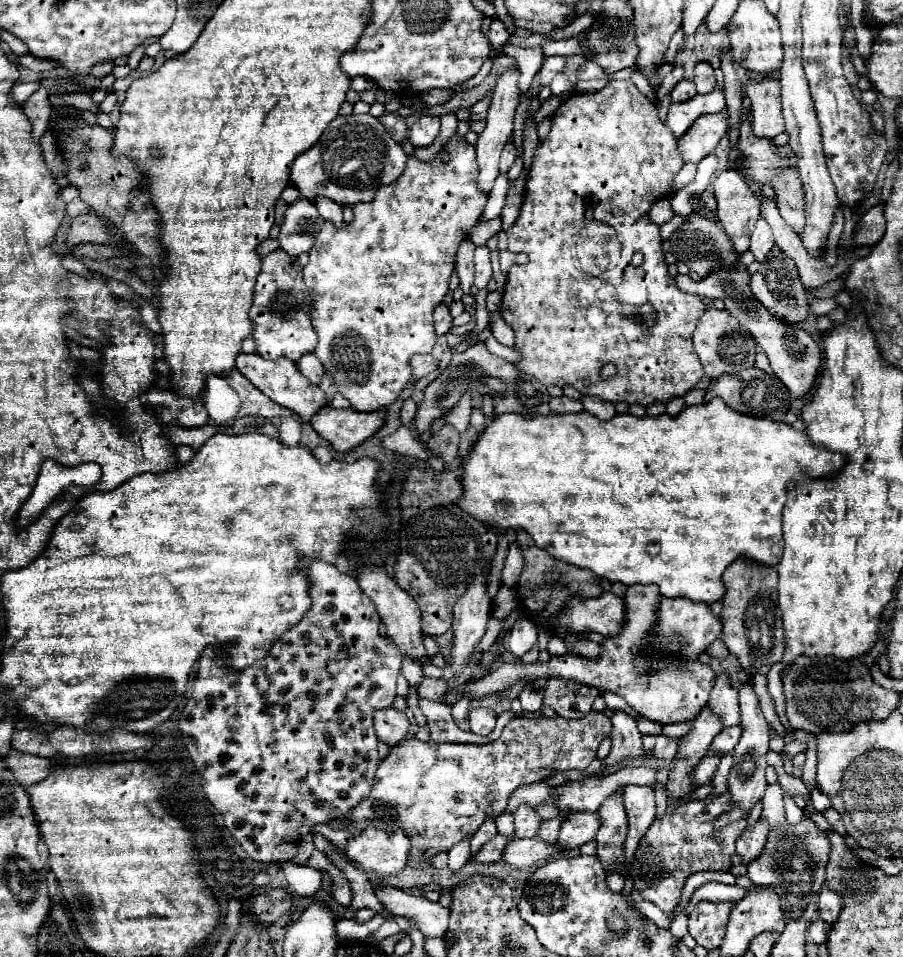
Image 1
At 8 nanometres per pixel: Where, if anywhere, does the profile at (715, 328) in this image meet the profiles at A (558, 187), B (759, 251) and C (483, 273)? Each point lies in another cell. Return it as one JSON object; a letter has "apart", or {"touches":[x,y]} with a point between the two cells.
{"A":{"touches":[693,343]},"B":"apart","C":"apart"}

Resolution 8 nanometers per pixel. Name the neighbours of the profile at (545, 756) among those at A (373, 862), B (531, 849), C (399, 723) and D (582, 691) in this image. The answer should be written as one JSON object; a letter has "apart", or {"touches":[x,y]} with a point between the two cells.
{"A":{"touches":[386,831]},"B":"apart","C":{"touches":[400,743]},"D":{"touches":[573,719]}}

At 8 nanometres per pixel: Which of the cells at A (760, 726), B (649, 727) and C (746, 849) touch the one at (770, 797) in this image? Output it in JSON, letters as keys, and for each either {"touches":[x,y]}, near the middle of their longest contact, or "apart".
{"A":{"touches":[764,792]},"B":"apart","C":{"touches":[766,822]}}

